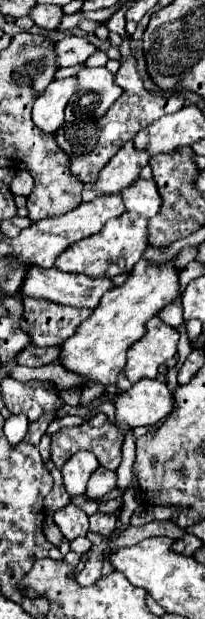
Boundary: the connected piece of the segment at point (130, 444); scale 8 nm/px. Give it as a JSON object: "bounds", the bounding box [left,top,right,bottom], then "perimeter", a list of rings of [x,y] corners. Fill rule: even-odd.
{"bounds":[116,432,134,488],"perimeter":[[[128,432],[126,440],[124,440],[124,460],[122,464],[118,466],[116,474],[118,474],[118,486],[120,488],[126,488],[132,480],[132,466],[134,466],[134,436],[132,432]]]}

